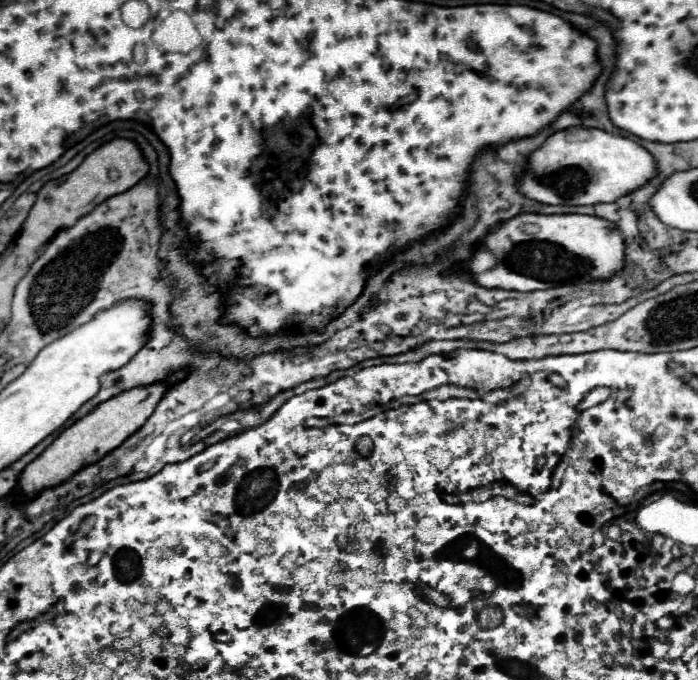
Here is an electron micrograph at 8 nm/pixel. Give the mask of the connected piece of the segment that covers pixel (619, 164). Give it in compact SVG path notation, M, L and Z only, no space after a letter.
M568 128L552 134L532 152L520 192L542 204L594 206L616 202L618 198L642 188L658 174L654 156L638 142L598 128Z

